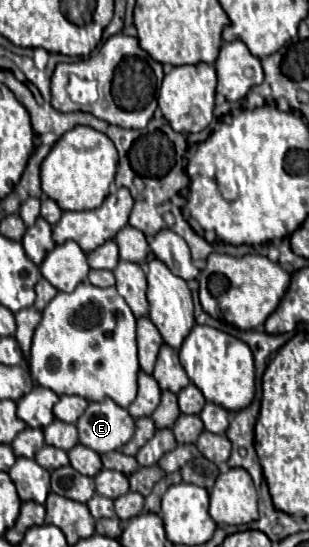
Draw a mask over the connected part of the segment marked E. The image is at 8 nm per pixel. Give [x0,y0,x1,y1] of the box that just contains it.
[76,399,134,455]

